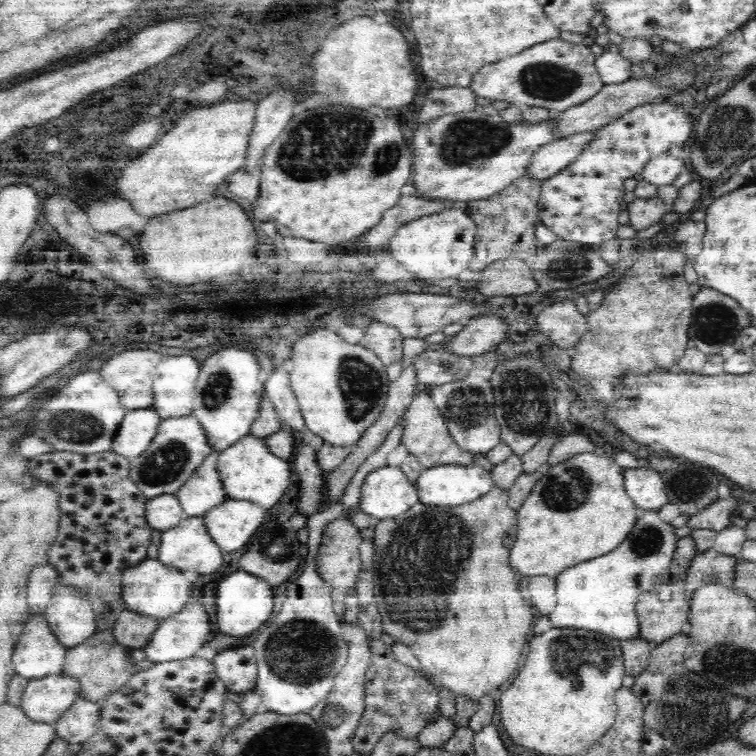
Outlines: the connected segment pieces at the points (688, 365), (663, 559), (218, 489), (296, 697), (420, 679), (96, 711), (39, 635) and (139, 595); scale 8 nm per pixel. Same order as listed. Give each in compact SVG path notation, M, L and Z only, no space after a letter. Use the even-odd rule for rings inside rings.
M689 345L684 356L670 368L670 372L686 372L686 374L704 374L704 376L714 376L722 374L722 355L704 354L701 350Z
M637 508L637 510L638 520L636 520L635 527L620 546L617 546L612 552L604 554L604 556L567 568L555 578L557 604L556 608L548 614L554 628L586 628L588 631L606 634L610 638L622 641L640 637L640 621L636 615L638 600L644 592L648 592L652 586L655 586L656 577L665 568L672 565L679 538L674 531L675 528L670 523L660 519L658 511L641 508Z
M213 450L210 456L204 458L196 472L175 492L184 516L202 517L227 499L218 472L219 453Z
M340 498L336 502L332 502L328 508L307 517L308 554L304 557L304 568L288 581L286 600L284 600L280 612L272 616L262 632L258 634L258 638L251 643L258 661L256 688L266 711L283 715L309 713L314 706L319 705L327 698L327 694L333 689L334 678L346 664L348 643L344 641L340 619L334 613L336 600L332 599L332 588L320 577L315 564L324 527L330 521L343 515L345 512Z
M375 602L362 609L358 617L359 624L367 633L371 661L365 674L365 712L355 733L386 734L396 731L398 734L420 734L428 723L442 716L438 707L438 689L420 672L396 660L392 647L382 642L383 620Z
M78 697L74 705L56 722L57 736L70 744L87 741L100 729L101 705Z
M44 614L31 615L14 647L15 673L28 680L60 673L67 649L51 632Z
M146 557L124 572L122 598L129 611L165 619L184 610L191 602L192 584L196 582L196 578L198 574L192 570L177 570L172 566L165 566L157 558Z

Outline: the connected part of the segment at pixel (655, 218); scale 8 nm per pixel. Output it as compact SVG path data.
M657 196L652 198L636 198L626 206L629 212L629 224L636 231L643 231L660 222L662 216L668 211L668 206Z

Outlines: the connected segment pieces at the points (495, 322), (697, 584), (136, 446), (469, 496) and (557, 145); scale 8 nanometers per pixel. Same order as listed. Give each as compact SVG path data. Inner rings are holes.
M494 315L474 317L464 323L464 328L456 335L446 336L447 350L460 356L485 354L494 350L496 344L504 342L508 336L508 324Z
M712 549L698 553L686 574L679 578L685 586L685 592L691 598L693 593L706 584L713 583L726 587L733 587L735 567L738 557L728 556Z
M153 407L127 411L111 450L126 458L140 456L150 446L161 422Z
M478 462L469 465L447 464L424 469L414 482L419 500L425 505L463 505L483 497L493 486L491 472Z
M598 130L582 134L572 134L571 137L556 139L536 150L525 175L536 180L545 181L555 174L565 170L576 158L586 150Z

